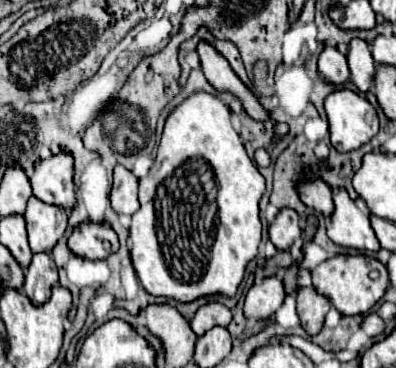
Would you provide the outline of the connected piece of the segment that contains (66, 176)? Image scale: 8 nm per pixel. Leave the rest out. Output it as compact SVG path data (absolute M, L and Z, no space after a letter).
M65 152L39 162L31 176L33 196L45 204L73 210L77 206L73 186L73 158Z

